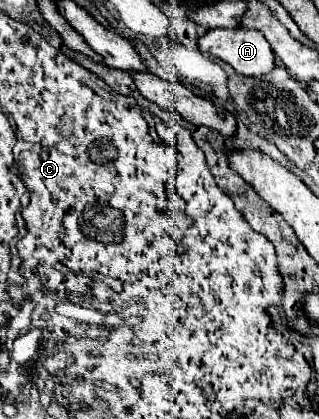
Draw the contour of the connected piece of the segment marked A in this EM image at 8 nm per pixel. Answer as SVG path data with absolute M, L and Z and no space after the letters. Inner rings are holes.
M209 29L199 39L199 51L229 63L239 75L247 77L265 75L275 67L269 41L263 33L251 29Z

